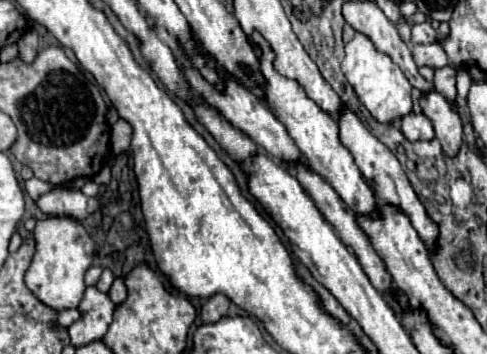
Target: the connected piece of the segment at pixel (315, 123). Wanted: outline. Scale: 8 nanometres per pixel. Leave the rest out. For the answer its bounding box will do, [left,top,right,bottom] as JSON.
[249,34,377,214]

